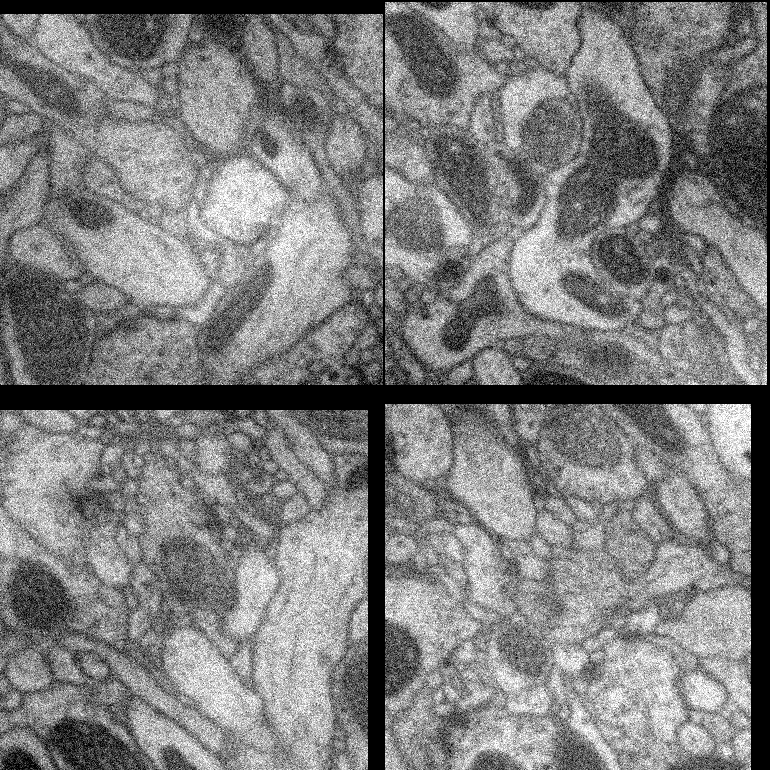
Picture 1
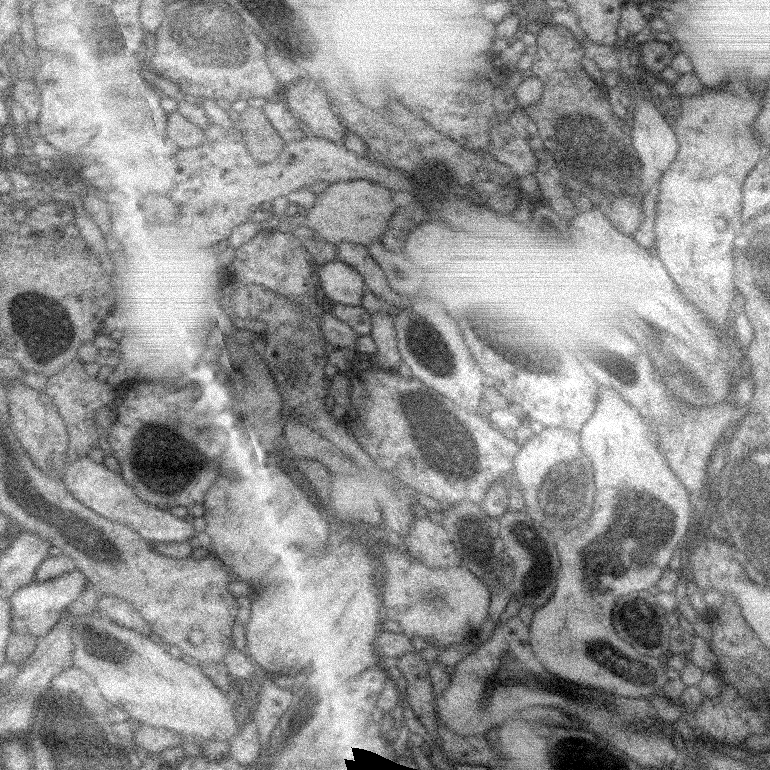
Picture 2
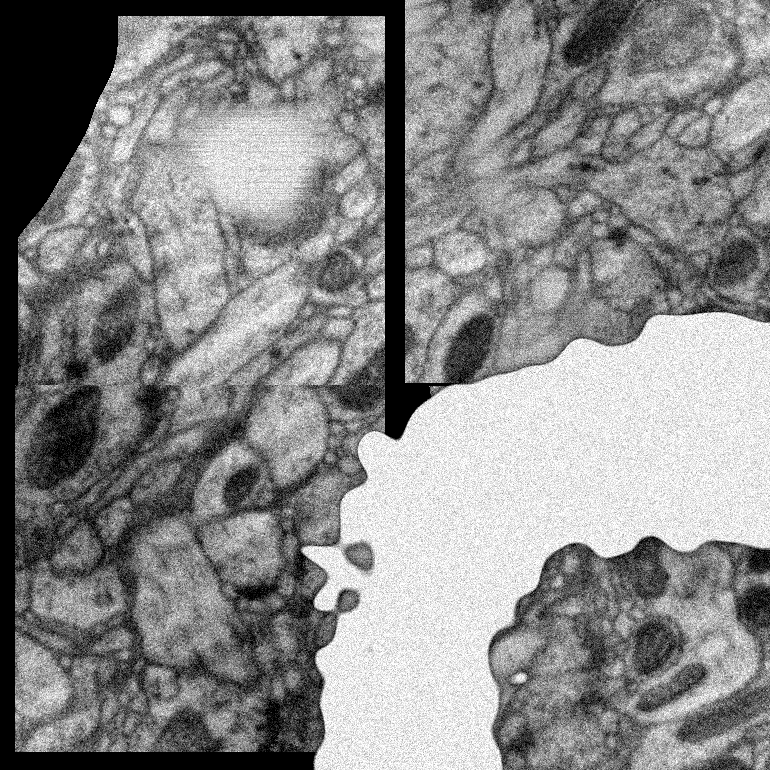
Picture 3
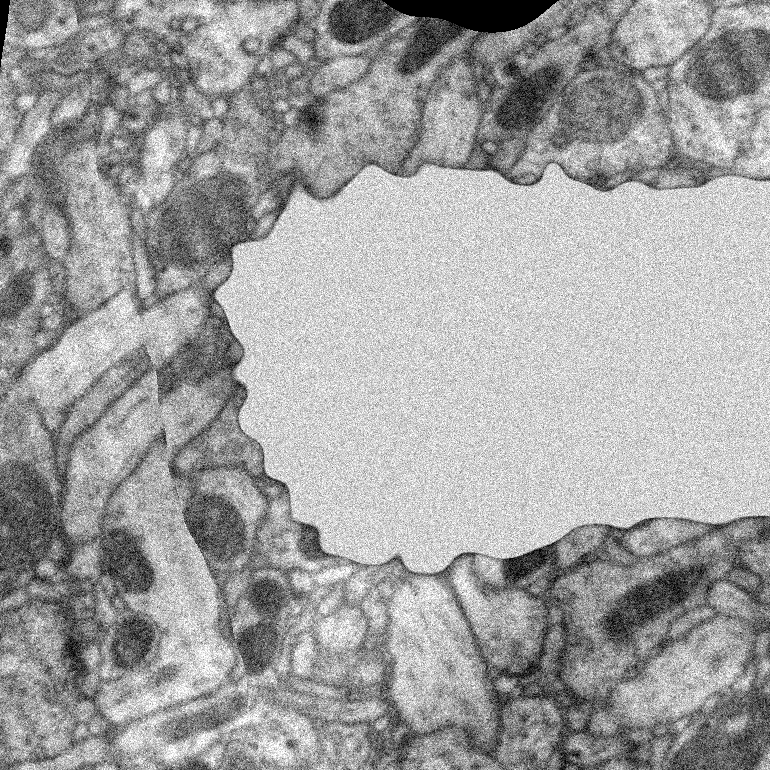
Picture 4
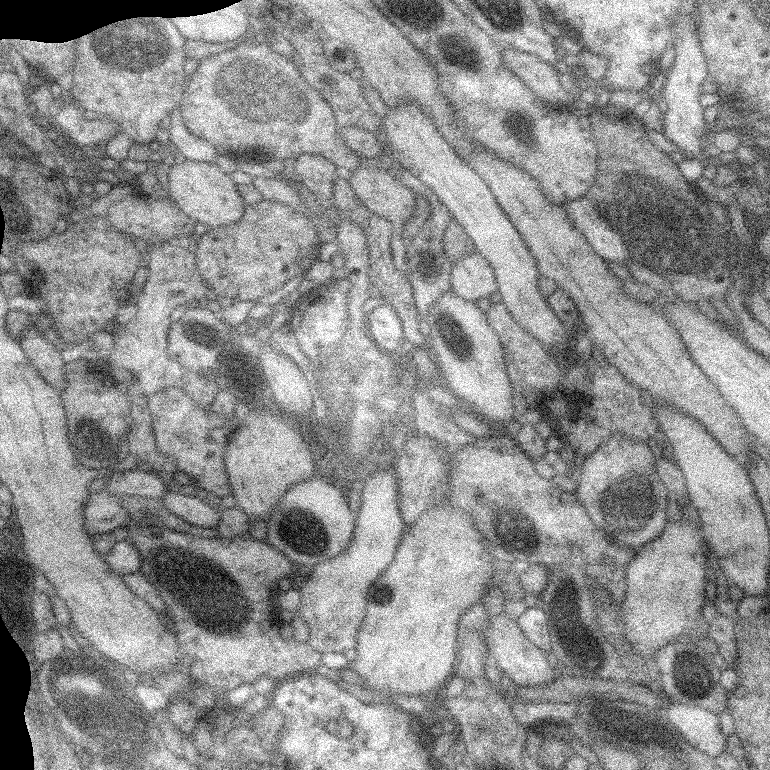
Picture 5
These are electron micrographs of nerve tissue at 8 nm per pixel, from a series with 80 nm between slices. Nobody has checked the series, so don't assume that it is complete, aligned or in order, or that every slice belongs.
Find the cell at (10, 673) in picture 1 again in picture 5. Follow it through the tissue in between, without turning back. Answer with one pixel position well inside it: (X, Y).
(475, 279)

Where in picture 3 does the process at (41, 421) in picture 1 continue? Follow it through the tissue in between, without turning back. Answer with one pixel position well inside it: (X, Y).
(417, 20)

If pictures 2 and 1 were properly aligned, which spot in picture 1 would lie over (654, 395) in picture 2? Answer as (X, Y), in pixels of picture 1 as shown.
(646, 32)

